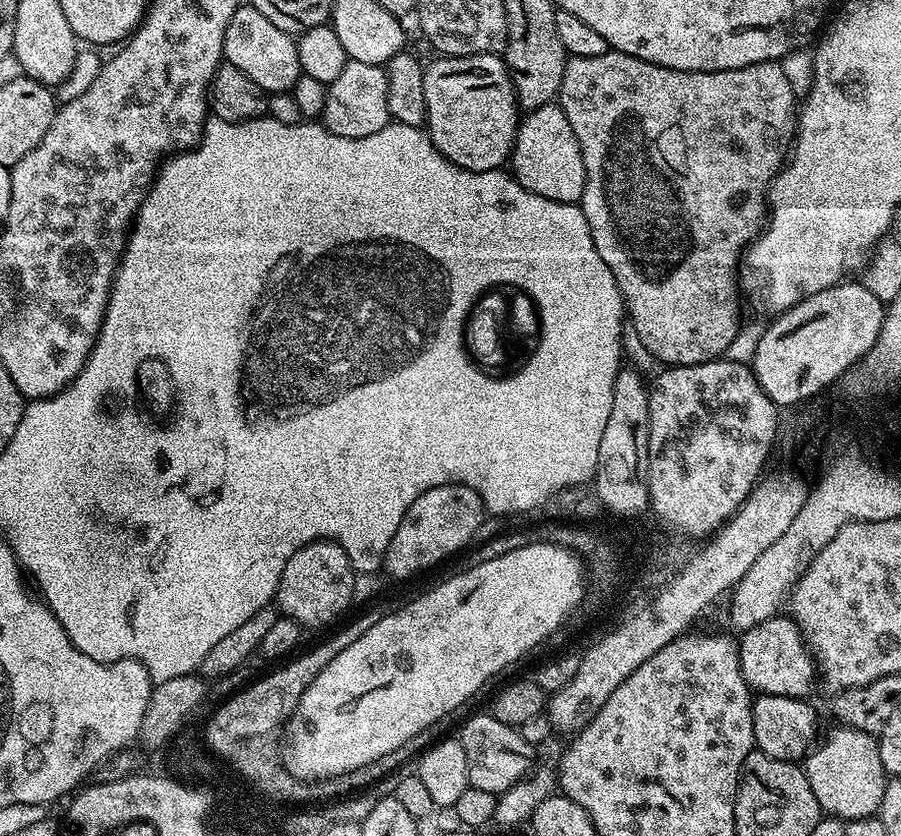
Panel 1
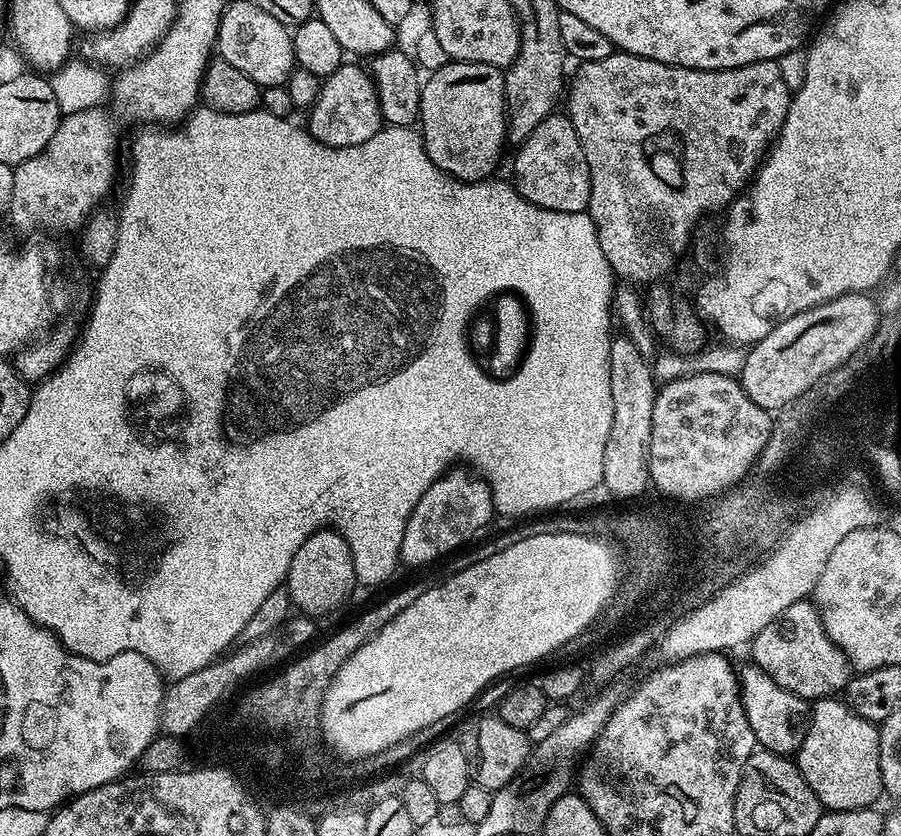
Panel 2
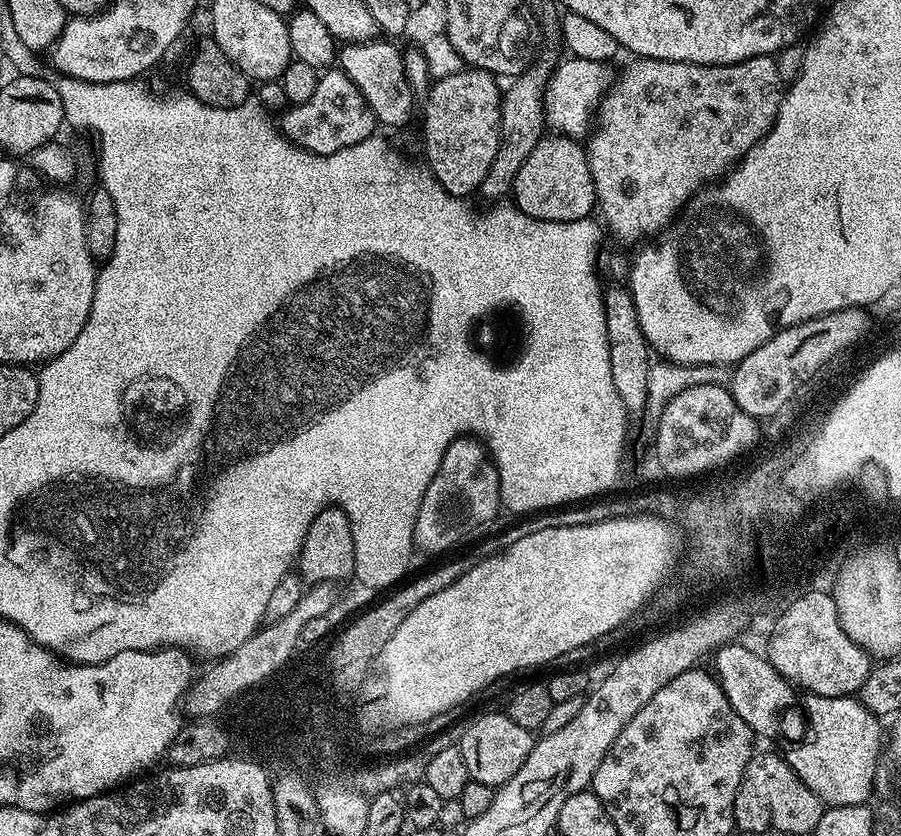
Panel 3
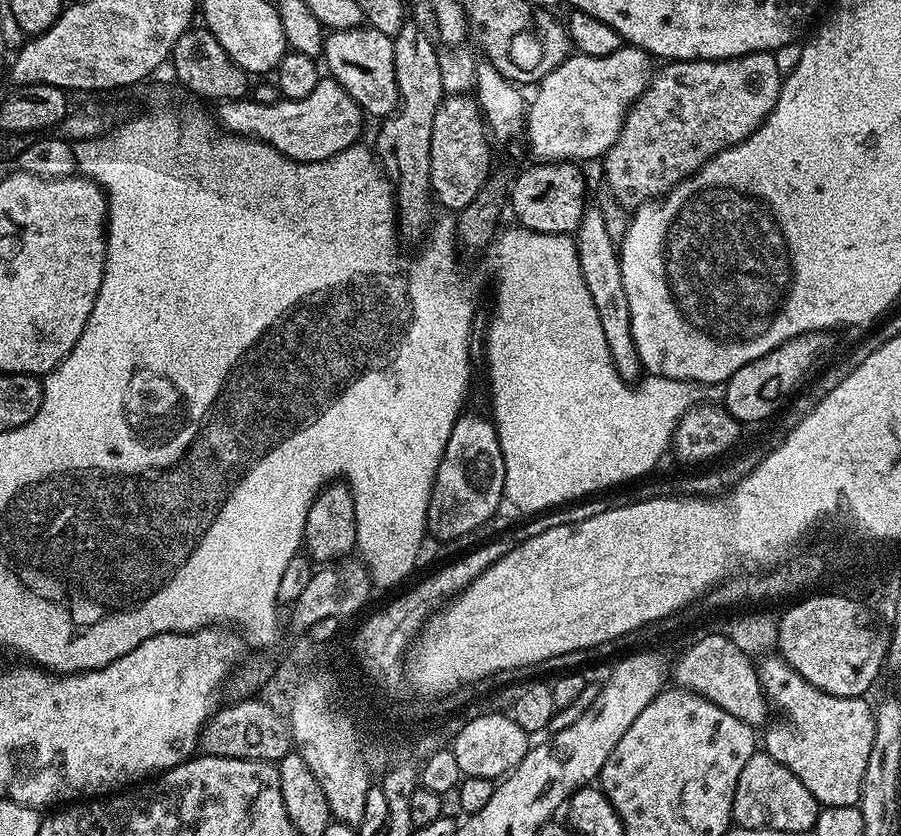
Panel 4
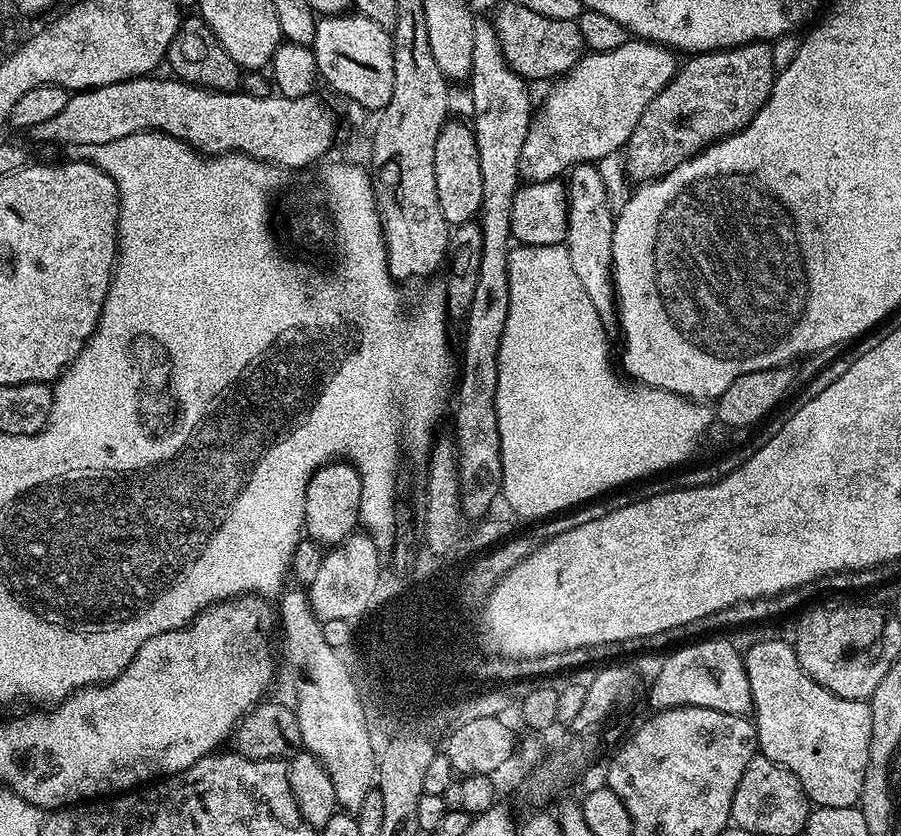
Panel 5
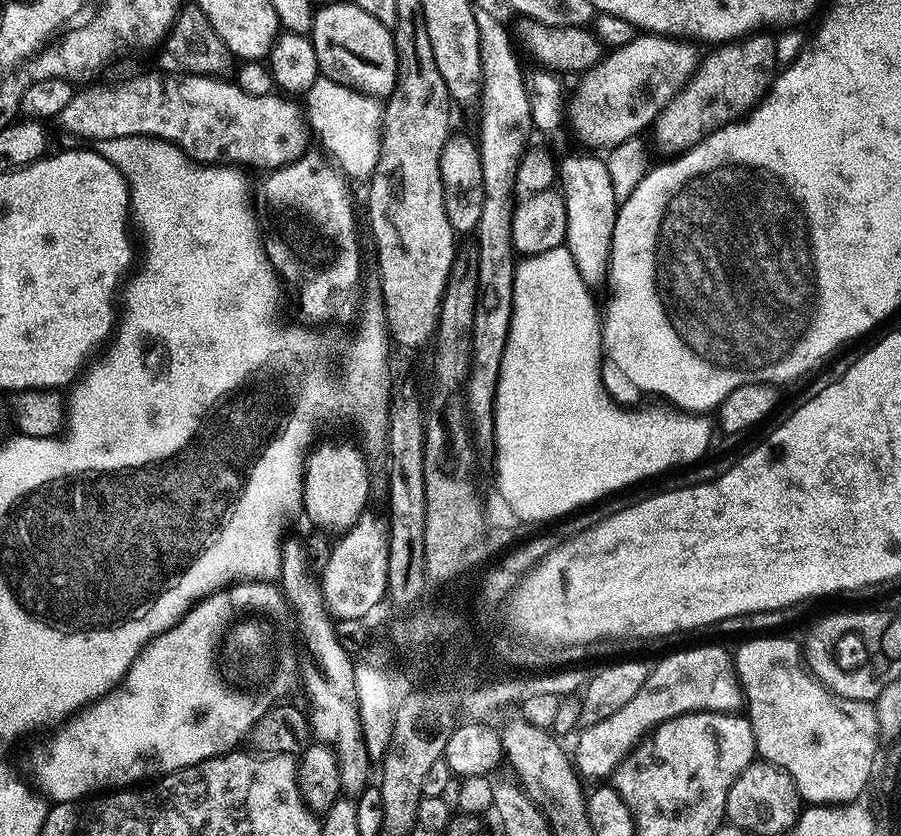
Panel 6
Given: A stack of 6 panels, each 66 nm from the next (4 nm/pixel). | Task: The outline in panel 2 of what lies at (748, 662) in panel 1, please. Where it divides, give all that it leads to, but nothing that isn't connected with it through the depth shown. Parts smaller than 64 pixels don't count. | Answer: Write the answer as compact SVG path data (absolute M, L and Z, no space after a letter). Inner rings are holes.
M811 599L794 602L790 610L774 618L774 622L770 622L770 626L752 640L750 651L751 663L778 682L778 686L809 702L827 700L843 693L854 675L853 666L844 651L826 634L820 621L820 611Z

